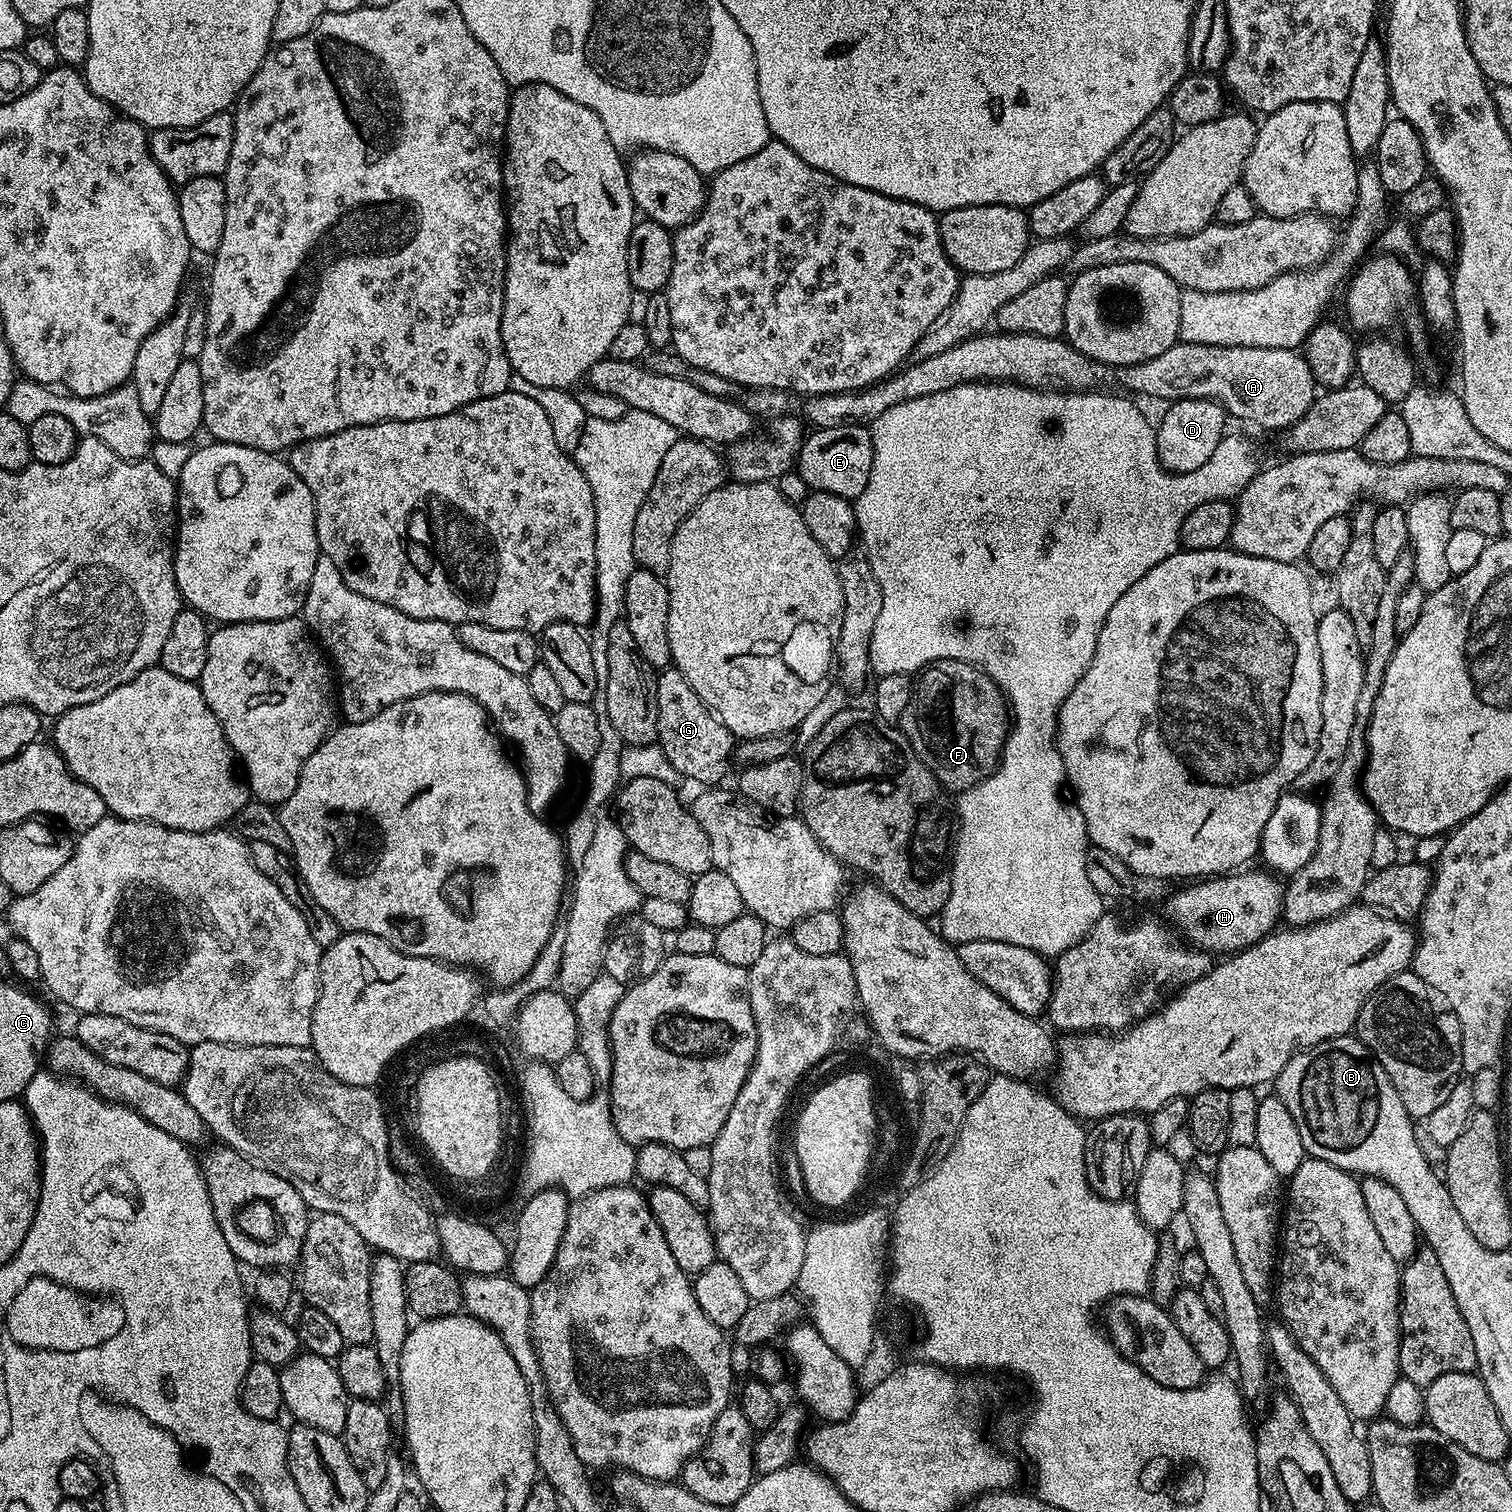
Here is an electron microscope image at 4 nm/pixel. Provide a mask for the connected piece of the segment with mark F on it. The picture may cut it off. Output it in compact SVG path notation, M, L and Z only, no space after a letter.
M935 660L919 673L912 689L910 706L906 706L906 714L902 714L898 724L914 754L931 770L940 787L959 794L981 784L995 772L1004 752L1004 743L1008 741L1010 709L1000 687L976 665L961 660Z

